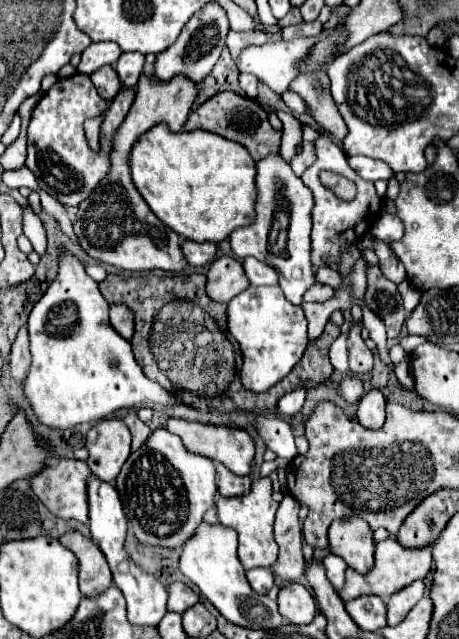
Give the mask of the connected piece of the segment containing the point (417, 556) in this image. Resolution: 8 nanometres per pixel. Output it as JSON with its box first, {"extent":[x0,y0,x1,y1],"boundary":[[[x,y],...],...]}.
{"extent":[338,535,432,601],"boundary":[[[390,535],[386,541],[376,543],[376,563],[370,573],[361,577],[351,568],[347,568],[344,589],[340,589],[338,595],[342,601],[350,601],[360,595],[378,595],[382,599],[388,599],[398,589],[404,589],[404,585],[410,585],[416,579],[424,579],[430,571],[430,563],[432,563],[432,553],[428,547],[426,549],[404,549],[402,545],[398,545],[396,537]]]}

